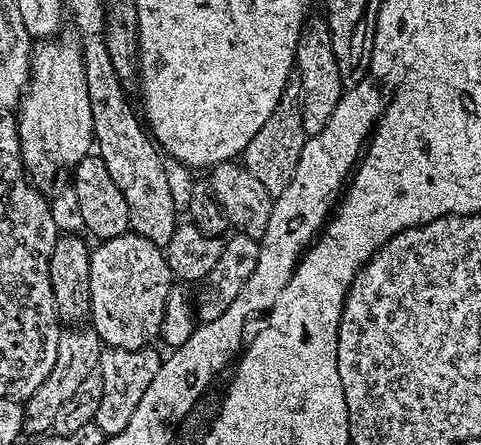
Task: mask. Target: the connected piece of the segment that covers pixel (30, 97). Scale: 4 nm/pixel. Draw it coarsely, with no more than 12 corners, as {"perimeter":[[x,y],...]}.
{"perimeter":[[78,37],[34,43],[17,107],[40,188],[92,153]]}

